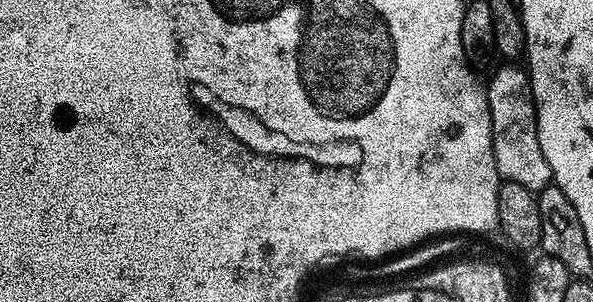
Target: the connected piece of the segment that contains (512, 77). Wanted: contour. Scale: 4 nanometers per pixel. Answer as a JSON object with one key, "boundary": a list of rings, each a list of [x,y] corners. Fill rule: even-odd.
{"boundary":[[[521,65],[501,66],[505,67],[499,68],[493,80],[487,83],[495,165],[504,182],[523,185],[523,189],[539,193],[553,183],[553,174],[551,165],[547,165],[547,157],[543,157],[543,149],[539,149],[537,110],[529,84],[529,72]]]}

